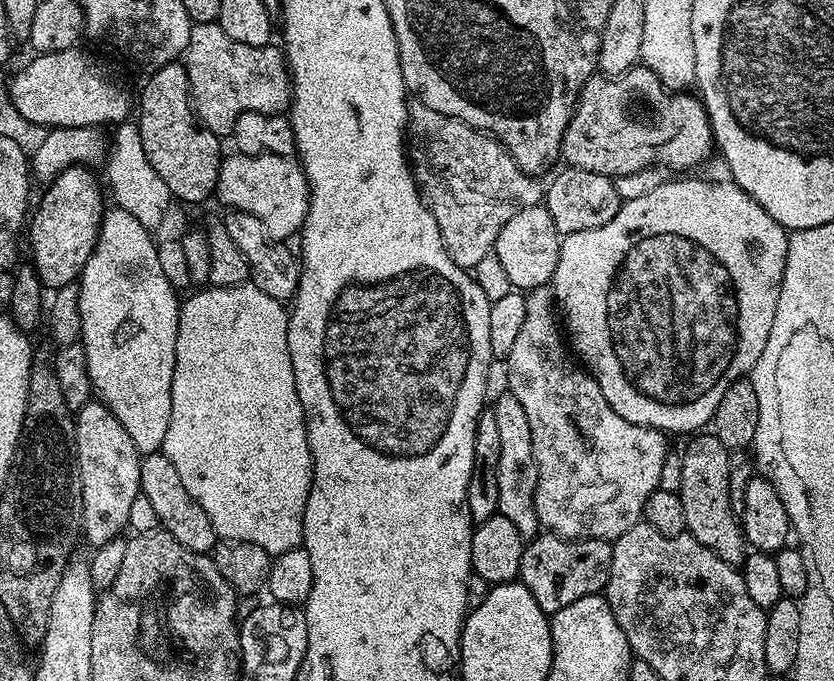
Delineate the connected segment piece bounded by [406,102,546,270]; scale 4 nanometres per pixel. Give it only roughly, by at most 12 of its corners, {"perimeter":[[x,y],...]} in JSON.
{"perimeter":[[408,110],[420,199],[450,258],[475,270],[543,201],[487,132]]}

